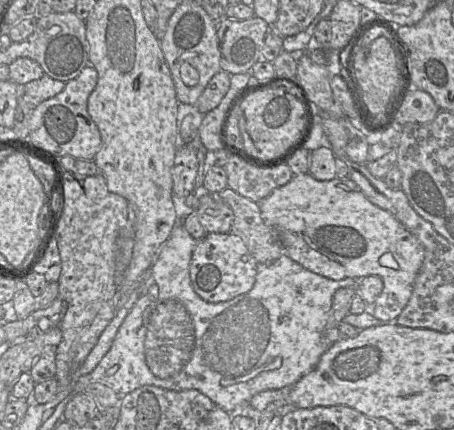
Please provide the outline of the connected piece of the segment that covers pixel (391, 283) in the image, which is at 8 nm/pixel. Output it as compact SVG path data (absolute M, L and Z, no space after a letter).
M309 172L295 174L287 184L257 203L265 223L277 233L285 254L304 268L333 280L380 276L383 290L372 306L367 305L368 310L382 322L396 322L412 295L413 284L424 259L424 248L389 211L372 203L354 181L350 178L318 180Z

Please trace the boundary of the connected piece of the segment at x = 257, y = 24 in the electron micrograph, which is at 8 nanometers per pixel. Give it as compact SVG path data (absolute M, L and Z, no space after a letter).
M227 17L217 25L220 47L220 68L233 74L249 72L260 60L264 39L271 26L262 18Z

